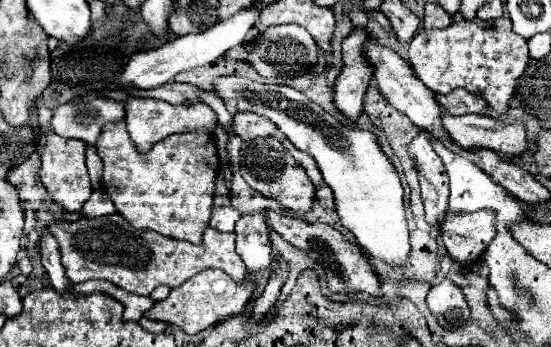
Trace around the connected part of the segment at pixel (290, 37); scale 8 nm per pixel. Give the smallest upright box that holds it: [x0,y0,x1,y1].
[246,24,318,78]

